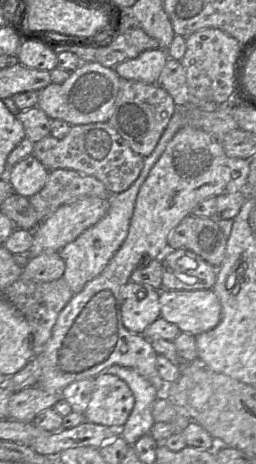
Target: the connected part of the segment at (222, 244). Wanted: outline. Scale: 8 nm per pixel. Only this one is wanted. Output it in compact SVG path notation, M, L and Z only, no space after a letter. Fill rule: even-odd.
M189 214L172 230L167 239L168 249L186 249L211 266L218 268L226 251L227 239L214 218Z

